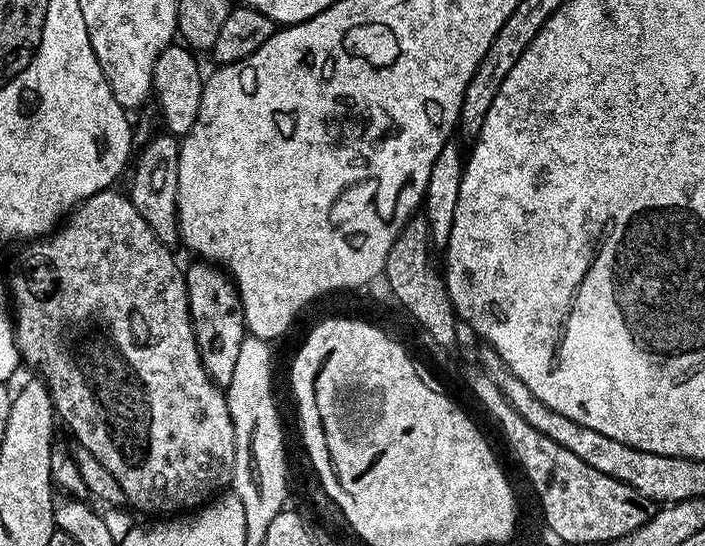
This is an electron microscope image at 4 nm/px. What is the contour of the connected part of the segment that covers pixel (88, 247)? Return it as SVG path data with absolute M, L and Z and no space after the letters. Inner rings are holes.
M105 190L94 194L90 198L86 198L79 206L73 208L66 222L61 223L51 234L37 239L35 242L29 243L28 248L16 260L16 265L12 268L12 277L6 285L7 291L10 293L10 308L14 313L14 327L16 330L16 345L20 351L21 361L25 365L29 364L32 368L40 368L39 375L47 384L52 401L56 407L57 417L76 435L76 444L79 447L90 450L90 454L94 454L94 458L98 458L98 462L102 462L102 466L106 466L106 470L110 470L110 474L114 474L114 482L118 482L118 486L122 486L124 491L124 499L130 505L133 504L140 512L156 512L152 514L180 514L185 510L195 510L205 502L213 499L221 490L227 489L232 483L232 471L234 470L234 462L236 461L236 447L234 446L234 422L230 418L230 410L228 409L228 397L225 389L218 387L217 384L206 374L206 370L202 364L202 358L198 354L198 346L196 345L196 335L192 329L192 320L190 319L190 310L188 309L188 287L184 281L184 272L182 268L176 265L176 260L171 256L169 245L162 243L154 234L154 230L150 230L150 226L146 226L146 218L142 218L142 214L138 214L138 210L132 205L131 199L127 195L124 196L117 190Z

